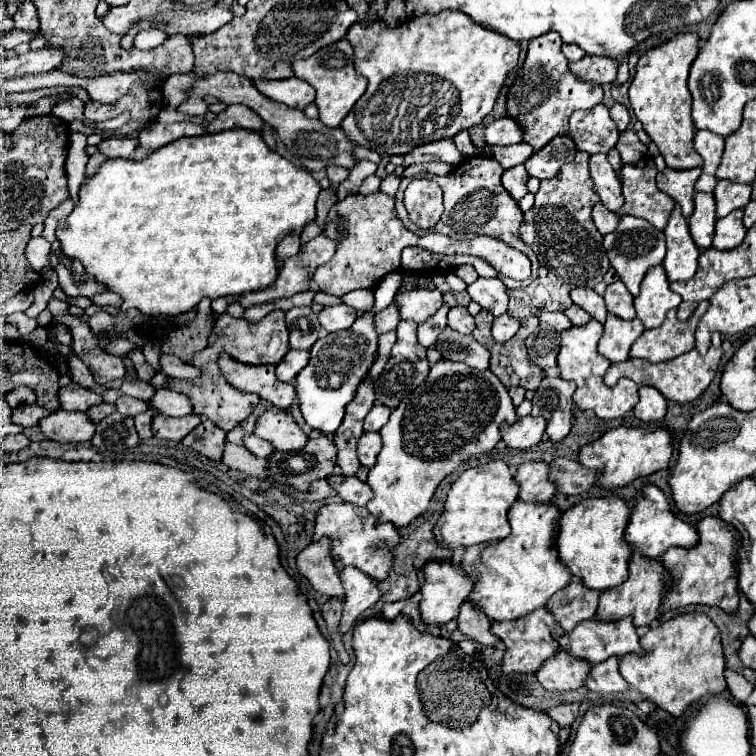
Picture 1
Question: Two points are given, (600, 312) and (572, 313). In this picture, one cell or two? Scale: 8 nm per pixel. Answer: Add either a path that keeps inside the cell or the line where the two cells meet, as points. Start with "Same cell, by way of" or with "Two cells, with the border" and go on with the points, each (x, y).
Two cells, with the border (572, 303), (575, 303), (577, 306), (580, 306), (583, 310), (585, 310), (587, 314), (591, 315), (592, 319)

